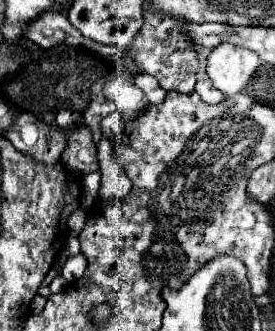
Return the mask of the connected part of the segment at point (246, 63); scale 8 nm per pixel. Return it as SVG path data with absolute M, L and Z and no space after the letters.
M221 42L207 56L207 76L213 80L215 88L227 96L241 92L249 84L257 66L259 56L255 56L255 52L231 42Z

